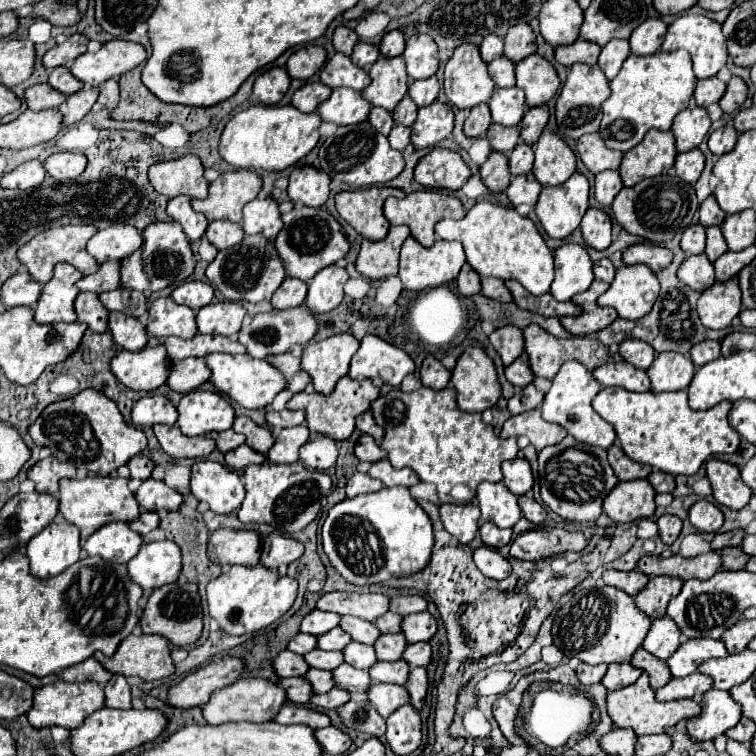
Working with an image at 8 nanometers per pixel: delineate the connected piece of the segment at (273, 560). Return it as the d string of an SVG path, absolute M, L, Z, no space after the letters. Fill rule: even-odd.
M272 532L262 542L262 558L260 558L260 562L266 568L276 570L280 564L290 564L290 562L298 560L302 556L302 552L304 552L302 542Z

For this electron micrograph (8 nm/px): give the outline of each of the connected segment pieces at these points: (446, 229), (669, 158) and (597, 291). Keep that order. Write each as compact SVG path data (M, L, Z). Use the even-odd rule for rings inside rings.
M478 202L462 220L440 220L436 224L440 240L458 240L464 246L466 260L480 276L502 280L518 280L530 294L546 294L554 280L554 258L536 224L520 216L514 208L504 208L492 202Z
M650 130L644 140L624 154L618 168L624 186L634 186L644 178L666 174L676 160L674 134L662 130Z
M594 280L592 286L580 294L576 294L572 298L574 304L582 306L582 314L576 316L576 318L562 318L562 326L570 332L570 334L576 334L576 336L584 336L584 334L592 334L592 332L598 332L602 328L606 328L608 324L612 324L618 314L614 308L600 308L596 304L598 296L604 294L608 290L608 284L606 282L600 282L600 280Z

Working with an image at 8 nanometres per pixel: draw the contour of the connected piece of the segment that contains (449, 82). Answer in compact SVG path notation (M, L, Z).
M460 44L460 48L454 50L444 70L444 90L450 104L460 110L488 102L494 82L488 76L488 66L480 58L476 44Z

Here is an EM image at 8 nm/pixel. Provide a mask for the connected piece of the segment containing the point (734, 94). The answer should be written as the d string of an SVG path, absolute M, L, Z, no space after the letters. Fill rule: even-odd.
M732 76L728 82L728 88L726 88L726 94L718 102L718 106L722 108L724 114L732 114L732 112L740 110L744 100L746 100L746 84L744 84L744 80Z

